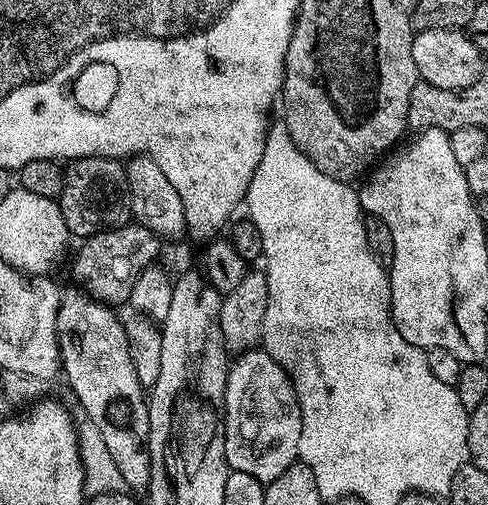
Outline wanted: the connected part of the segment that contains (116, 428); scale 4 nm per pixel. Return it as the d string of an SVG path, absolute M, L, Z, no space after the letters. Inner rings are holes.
M70 286L61 293L58 303L56 330L58 331L58 363L61 375L66 375L66 384L72 395L83 408L85 419L96 426L104 446L108 446L108 455L115 460L120 474L124 474L127 489L150 487L150 454L146 450L146 436L150 433L150 410L147 397L139 386L137 374L130 361L130 343L126 337L126 324L117 316L111 305L94 300L80 287Z

